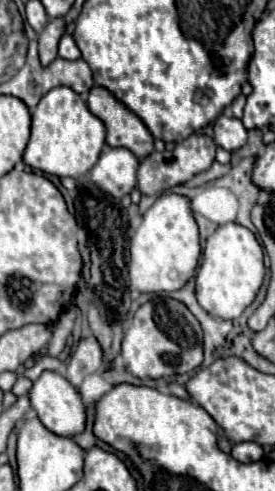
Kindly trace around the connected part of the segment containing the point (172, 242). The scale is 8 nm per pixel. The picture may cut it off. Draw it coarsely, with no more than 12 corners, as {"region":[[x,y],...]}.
{"region":[[161,195],[129,246],[129,289],[179,291],[201,255],[189,199]]}

